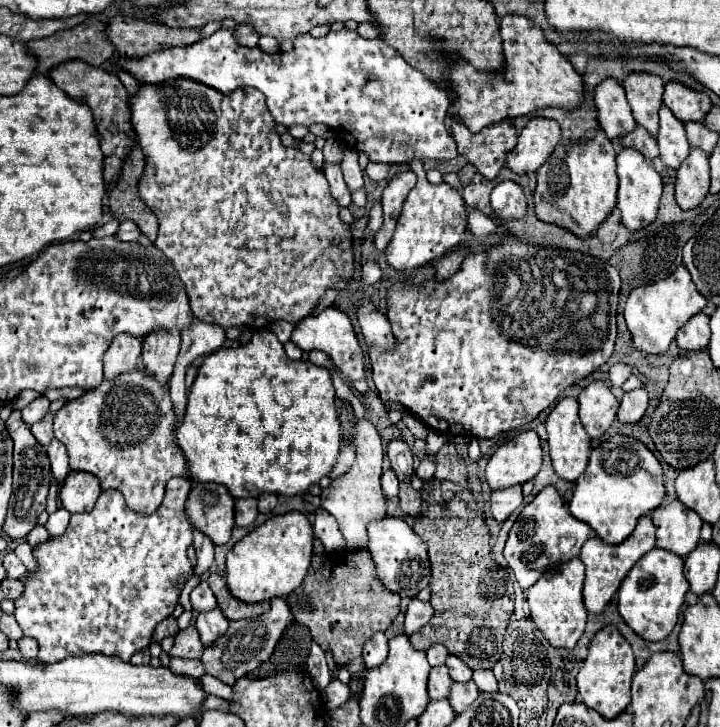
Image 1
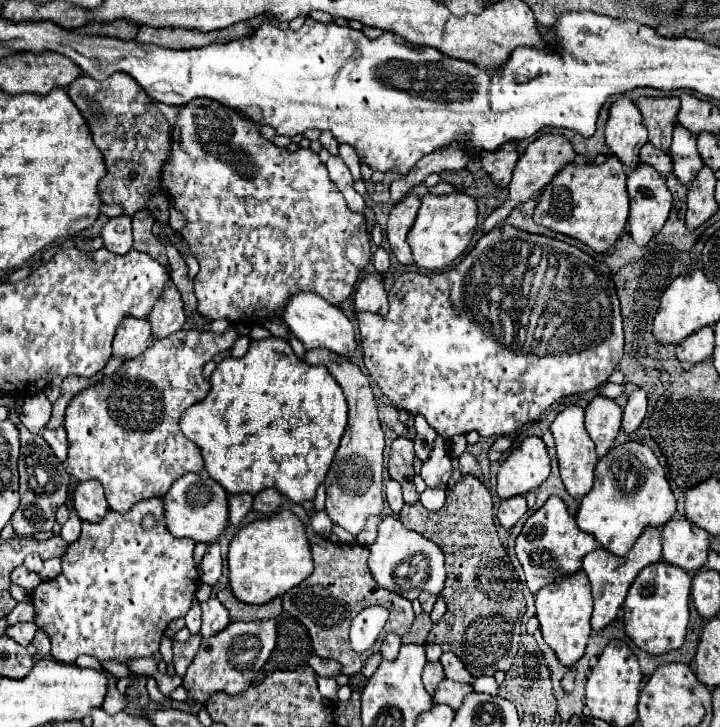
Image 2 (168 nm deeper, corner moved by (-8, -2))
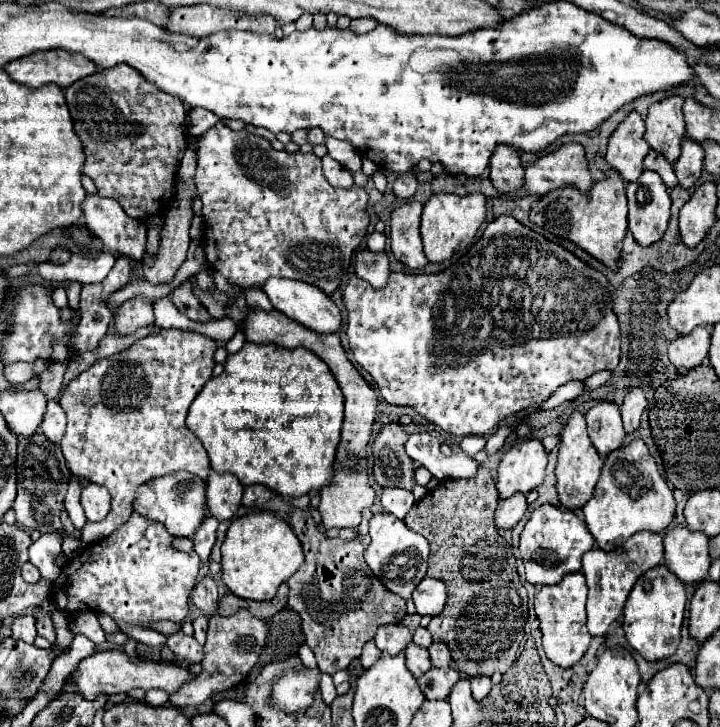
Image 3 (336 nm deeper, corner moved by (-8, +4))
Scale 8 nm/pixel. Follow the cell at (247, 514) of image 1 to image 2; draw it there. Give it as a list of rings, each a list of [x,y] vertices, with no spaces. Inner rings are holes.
[[[250,494],[228,496],[228,522],[240,524],[240,520],[248,514],[250,508],[252,508],[252,496]]]

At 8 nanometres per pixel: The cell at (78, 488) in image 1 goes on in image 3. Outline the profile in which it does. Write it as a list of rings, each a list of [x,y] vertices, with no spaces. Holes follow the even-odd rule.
[[[88,482],[82,488],[82,506],[90,522],[100,522],[110,510],[110,494],[104,486]]]

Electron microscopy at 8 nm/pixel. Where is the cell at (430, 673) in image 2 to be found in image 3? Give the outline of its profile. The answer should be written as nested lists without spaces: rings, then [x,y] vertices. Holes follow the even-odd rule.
[[[410,642],[404,652],[406,652],[406,666],[416,678],[420,678],[420,674],[426,674],[432,668],[426,648],[420,648],[414,642]]]

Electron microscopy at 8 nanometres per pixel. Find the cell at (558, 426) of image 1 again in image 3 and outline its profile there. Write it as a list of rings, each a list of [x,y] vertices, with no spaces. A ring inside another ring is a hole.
[[[572,412],[568,416],[568,422],[564,426],[562,432],[562,440],[560,440],[560,450],[558,450],[558,466],[556,466],[556,488],[558,488],[558,496],[562,506],[574,510],[574,508],[582,508],[594,492],[594,486],[600,478],[600,470],[602,470],[604,458],[600,458],[600,454],[596,452],[596,448],[592,446],[588,432],[586,432],[586,420],[584,414],[580,412]]]

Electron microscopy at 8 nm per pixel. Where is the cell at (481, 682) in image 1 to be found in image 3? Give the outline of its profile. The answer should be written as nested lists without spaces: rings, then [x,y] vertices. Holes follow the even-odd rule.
[[[470,678],[470,684],[472,684],[472,696],[476,700],[486,698],[488,692],[490,692],[490,688],[492,688],[490,678]]]

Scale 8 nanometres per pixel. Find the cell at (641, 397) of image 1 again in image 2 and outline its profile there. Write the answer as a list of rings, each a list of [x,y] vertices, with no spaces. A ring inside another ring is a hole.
[[[642,388],[634,390],[630,396],[628,396],[628,404],[624,408],[624,416],[622,416],[622,430],[632,434],[640,422],[644,420],[644,414],[646,414],[646,406],[648,406],[648,400],[646,400],[646,392]]]

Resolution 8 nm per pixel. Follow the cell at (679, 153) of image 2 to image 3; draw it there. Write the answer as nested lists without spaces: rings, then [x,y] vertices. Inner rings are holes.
[[[692,138],[682,140],[682,154],[674,162],[674,172],[678,176],[678,184],[682,188],[690,188],[698,182],[700,172],[704,164],[704,150],[698,142],[692,142]]]

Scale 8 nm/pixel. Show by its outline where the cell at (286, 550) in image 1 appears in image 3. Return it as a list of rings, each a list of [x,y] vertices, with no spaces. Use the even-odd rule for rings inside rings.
[[[254,512],[236,518],[222,544],[222,580],[228,590],[246,600],[270,600],[278,586],[304,564],[304,550],[292,526],[274,512]]]

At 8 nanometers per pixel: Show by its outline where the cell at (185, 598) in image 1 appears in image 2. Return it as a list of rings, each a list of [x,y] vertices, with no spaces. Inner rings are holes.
[[[190,636],[186,642],[174,642],[174,668],[178,676],[184,676],[184,672],[188,670],[188,666],[192,664],[198,646],[200,646],[200,636]]]

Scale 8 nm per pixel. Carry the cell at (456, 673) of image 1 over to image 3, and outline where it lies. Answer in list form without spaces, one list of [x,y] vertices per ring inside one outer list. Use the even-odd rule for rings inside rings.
[[[434,642],[434,644],[428,648],[428,652],[430,652],[430,660],[432,660],[432,664],[434,664],[436,668],[448,668],[448,666],[452,666],[450,650],[448,650],[448,646],[444,646],[442,642]]]

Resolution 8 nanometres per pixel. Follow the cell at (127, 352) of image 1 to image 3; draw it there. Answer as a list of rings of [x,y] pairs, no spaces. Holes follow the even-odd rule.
[[[140,298],[126,300],[122,306],[116,308],[114,314],[114,330],[118,334],[134,334],[138,328],[154,324],[154,312],[150,302],[144,302]]]

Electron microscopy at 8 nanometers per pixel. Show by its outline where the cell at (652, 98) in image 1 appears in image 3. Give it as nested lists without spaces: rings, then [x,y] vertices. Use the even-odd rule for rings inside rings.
[[[672,96],[662,102],[656,102],[648,108],[646,114],[646,142],[666,156],[668,162],[674,162],[680,156],[680,140],[686,136],[684,116],[682,116],[682,96]]]

